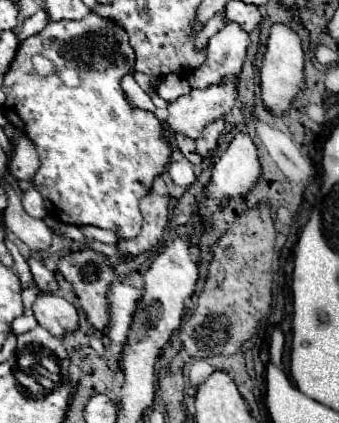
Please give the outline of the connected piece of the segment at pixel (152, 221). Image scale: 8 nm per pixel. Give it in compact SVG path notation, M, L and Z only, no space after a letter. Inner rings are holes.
M148 193L144 197L144 229L134 239L120 239L116 243L118 253L122 259L136 257L144 251L150 251L162 239L162 233L168 223L168 195Z

